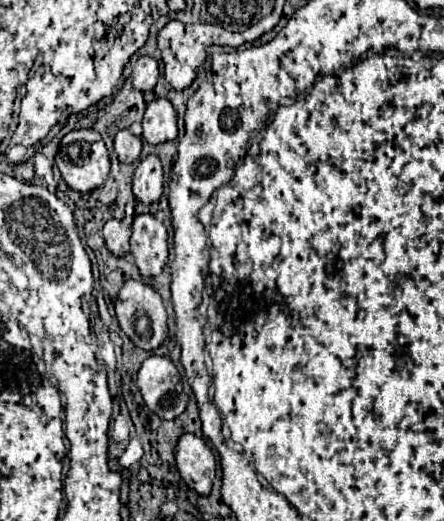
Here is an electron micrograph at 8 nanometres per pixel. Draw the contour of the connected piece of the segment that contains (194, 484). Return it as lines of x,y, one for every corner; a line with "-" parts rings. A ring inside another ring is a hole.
182,435
176,447
176,465
186,481
186,485
198,495
208,495
212,491
212,481
216,473
214,453
196,435

